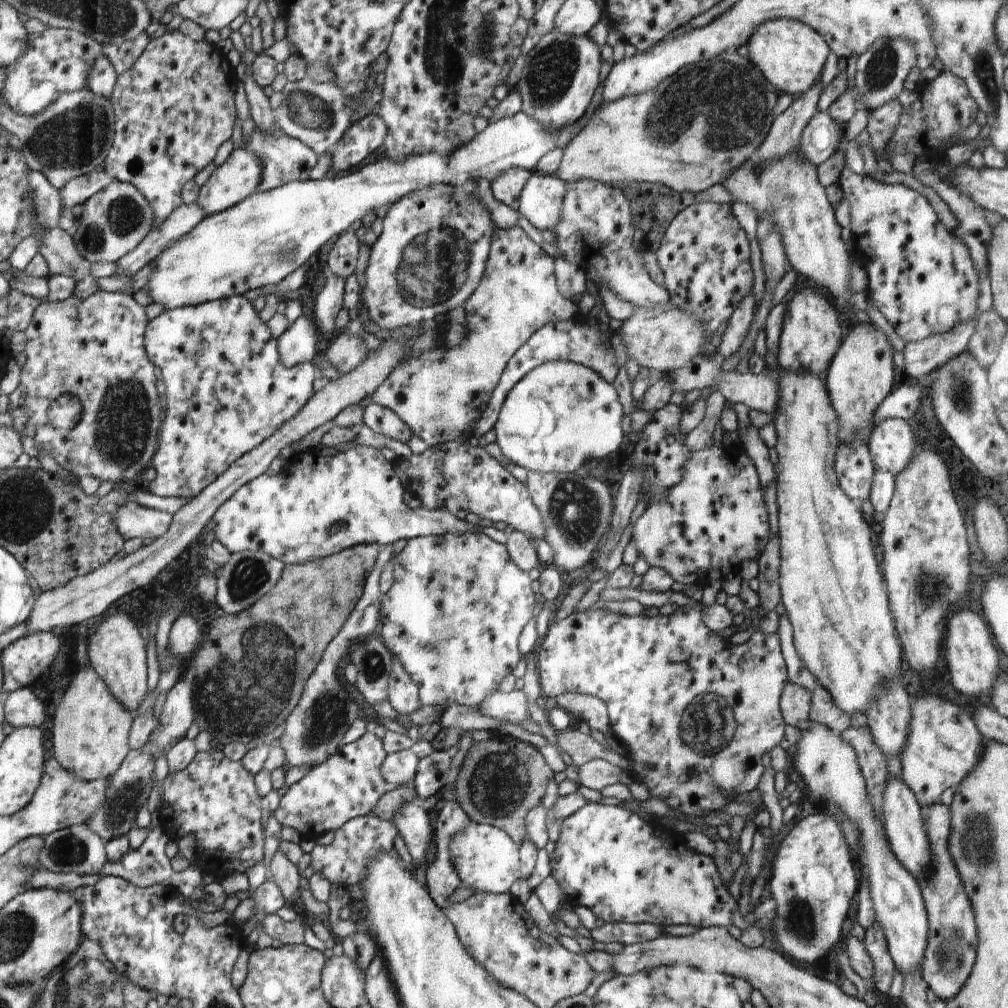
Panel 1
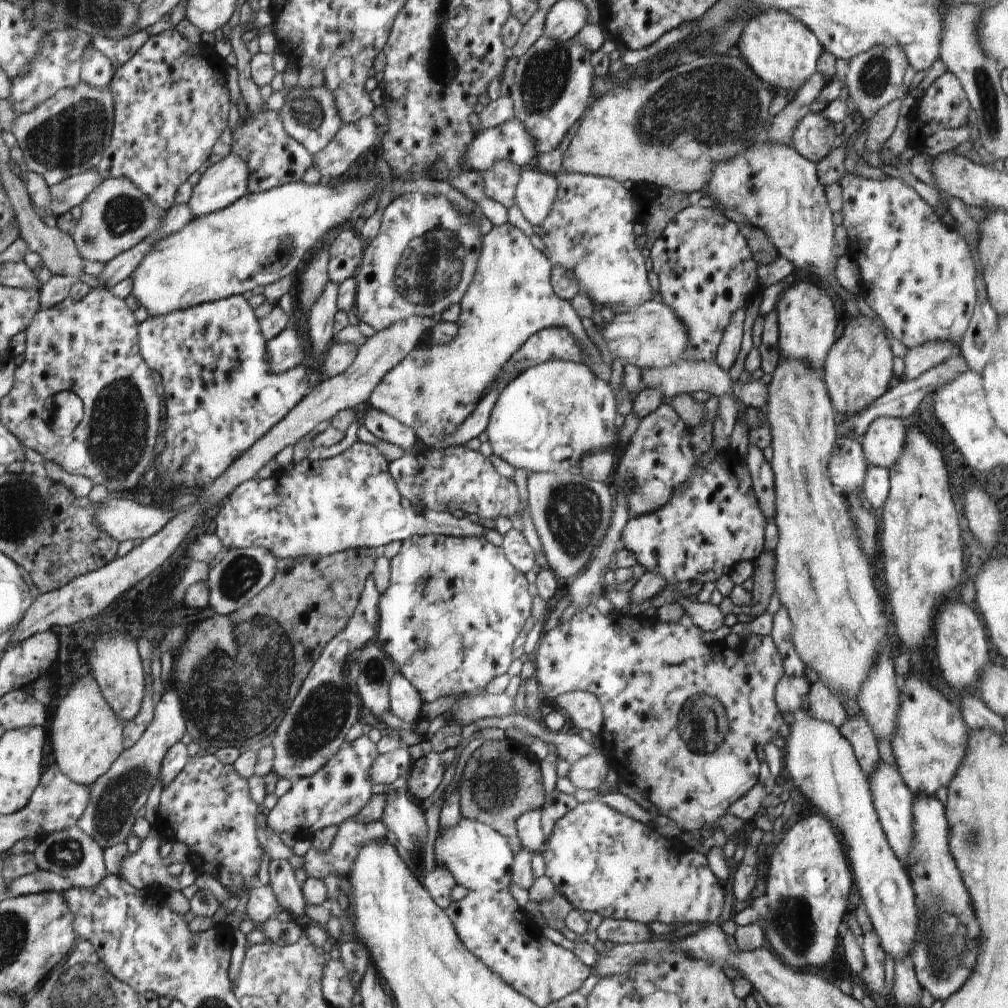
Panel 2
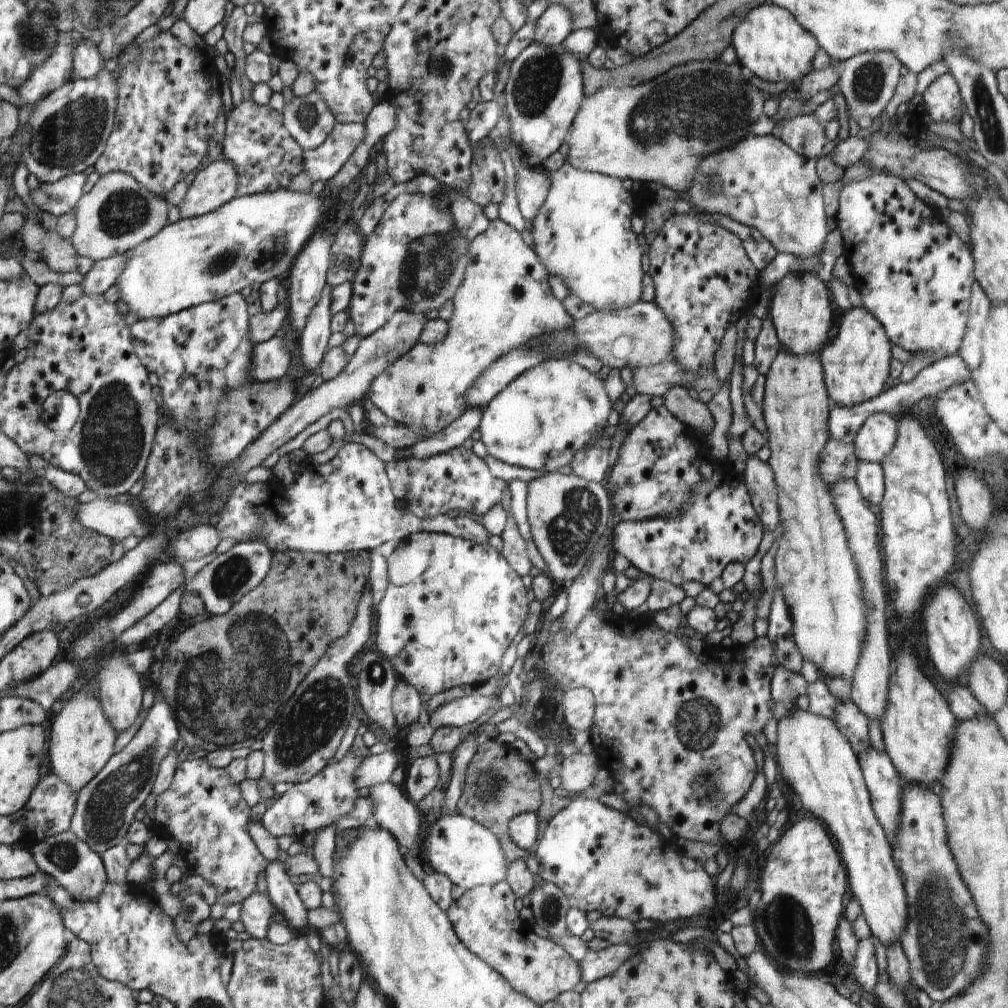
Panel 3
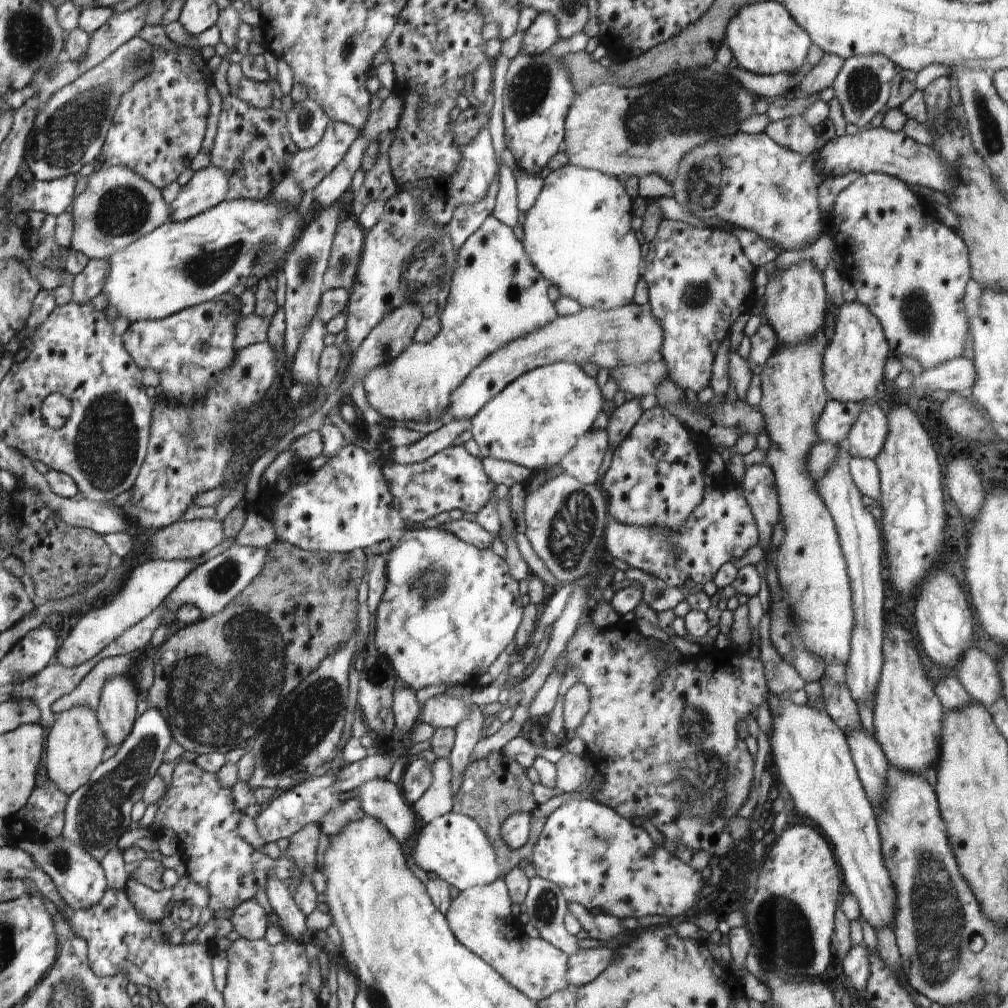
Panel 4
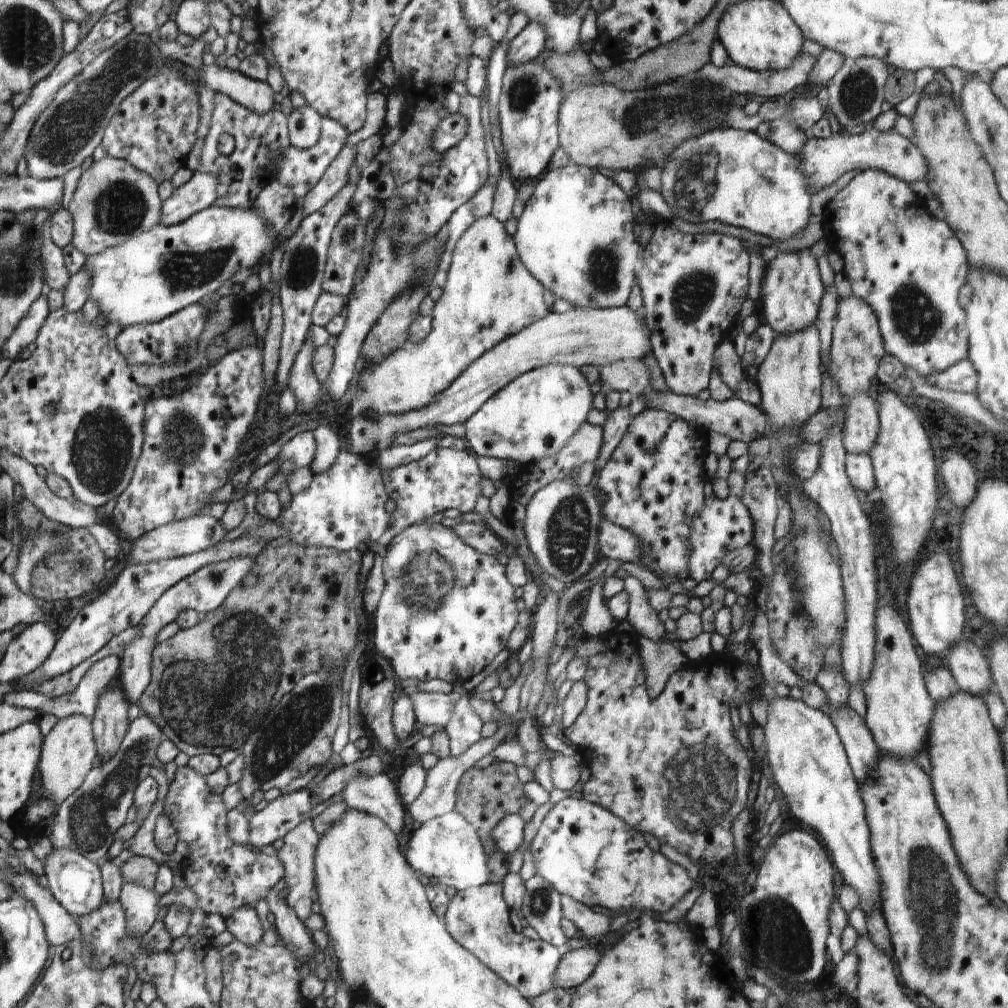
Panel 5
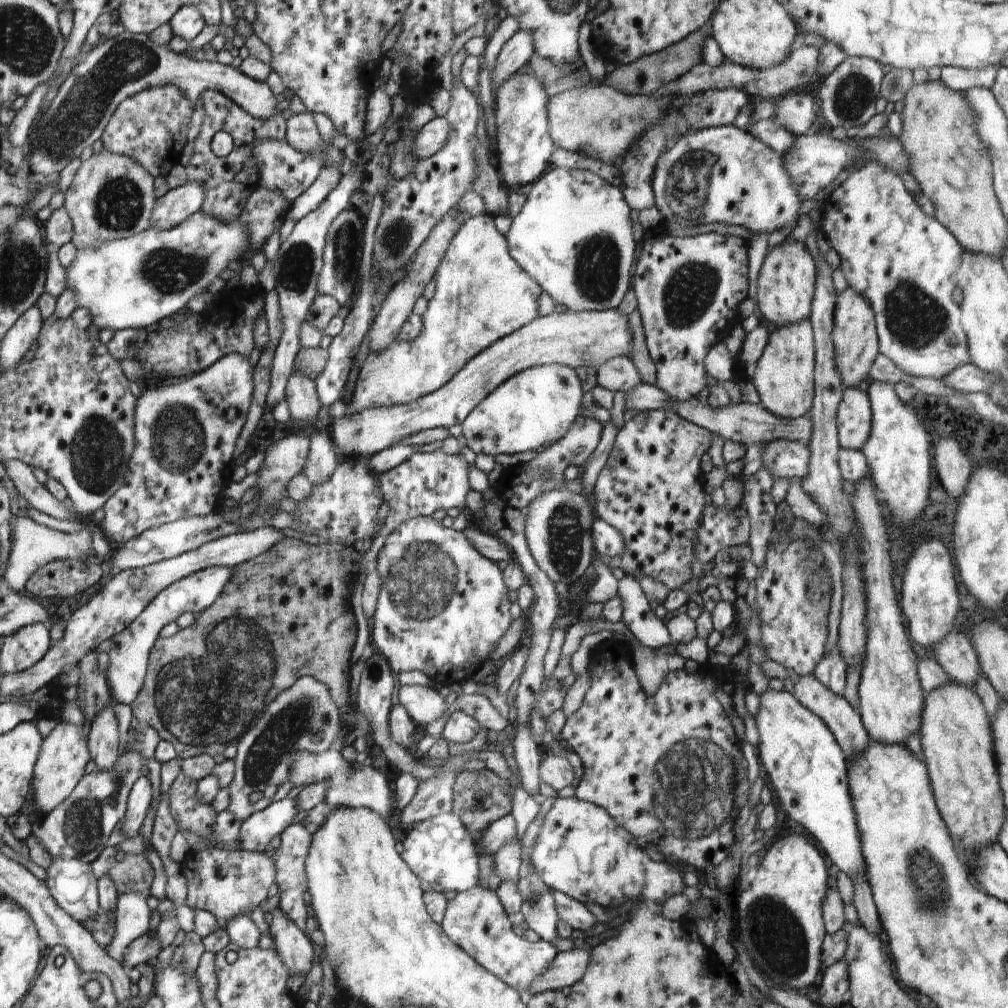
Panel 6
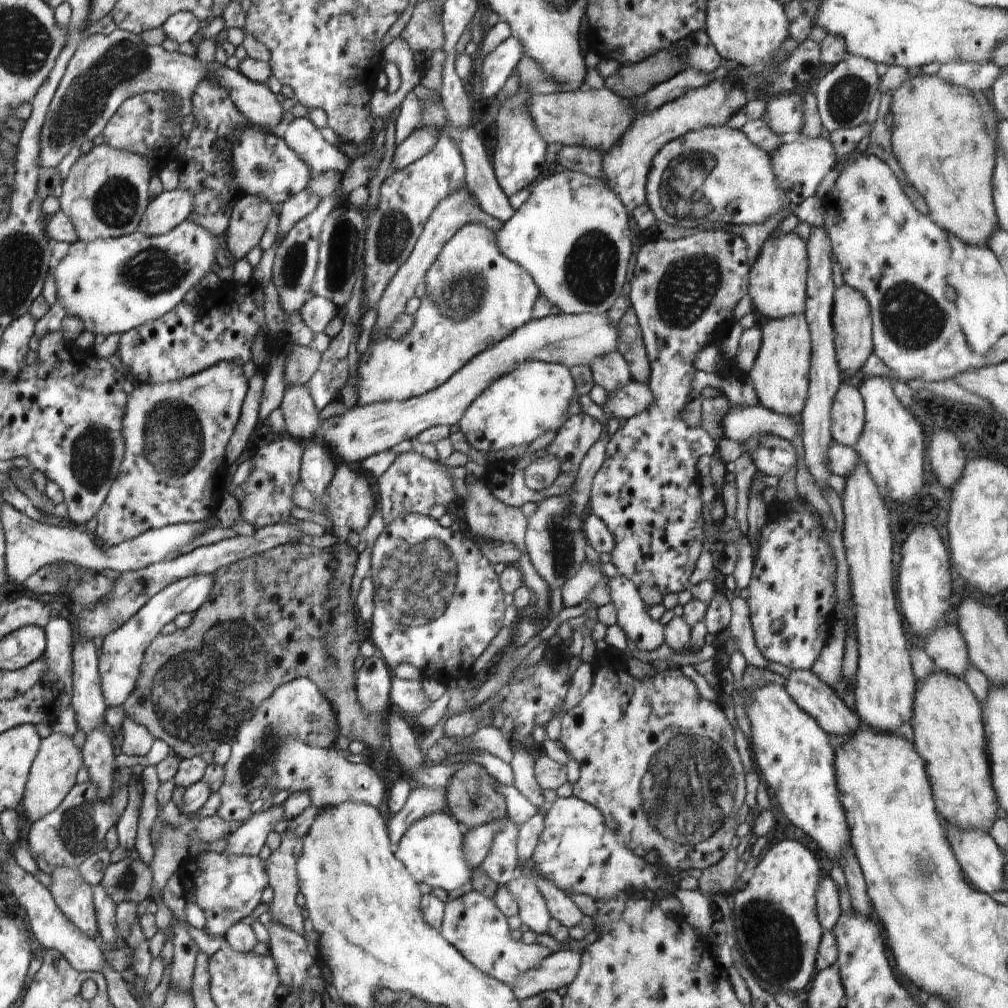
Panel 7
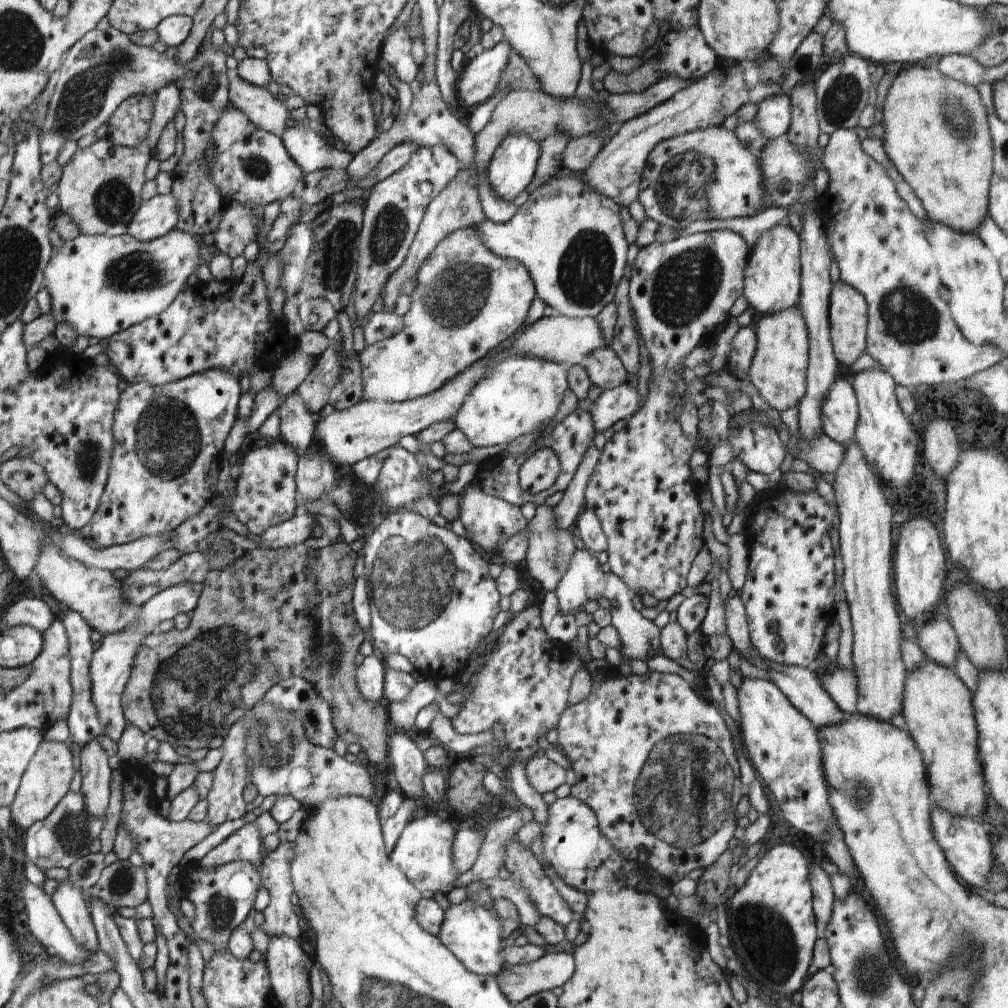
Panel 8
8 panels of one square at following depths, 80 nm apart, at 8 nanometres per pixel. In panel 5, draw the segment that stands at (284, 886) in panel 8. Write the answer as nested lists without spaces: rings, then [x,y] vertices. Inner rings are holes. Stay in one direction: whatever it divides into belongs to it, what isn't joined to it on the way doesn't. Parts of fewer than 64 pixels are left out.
[[[311,819],[302,822],[302,824],[295,826],[290,833],[284,836],[284,845],[278,851],[277,857],[282,861],[284,867],[284,876],[282,880],[285,881],[285,901],[292,910],[295,910],[297,917],[305,923],[312,912],[316,910],[316,904],[312,902],[312,890],[315,888],[315,874],[314,874],[314,853],[316,852],[316,845],[320,840],[320,835],[314,830]]]

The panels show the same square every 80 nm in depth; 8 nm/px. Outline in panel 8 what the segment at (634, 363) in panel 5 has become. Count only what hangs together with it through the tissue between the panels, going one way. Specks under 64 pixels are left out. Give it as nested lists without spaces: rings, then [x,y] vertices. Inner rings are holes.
[[[599,347],[583,359],[588,379],[603,391],[614,389],[626,383],[628,372],[611,347]]]

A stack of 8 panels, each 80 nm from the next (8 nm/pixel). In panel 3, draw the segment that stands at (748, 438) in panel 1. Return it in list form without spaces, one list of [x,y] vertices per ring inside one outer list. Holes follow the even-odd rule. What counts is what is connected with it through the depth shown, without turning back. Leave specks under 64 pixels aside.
[[[749,455],[742,473],[757,517],[765,530],[773,532],[779,523],[779,498],[772,467]]]

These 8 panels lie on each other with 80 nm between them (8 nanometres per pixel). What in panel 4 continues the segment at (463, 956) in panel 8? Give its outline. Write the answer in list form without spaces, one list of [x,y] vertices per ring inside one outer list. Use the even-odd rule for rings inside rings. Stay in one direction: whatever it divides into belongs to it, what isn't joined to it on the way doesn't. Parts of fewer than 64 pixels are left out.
[[[503,878],[486,886],[473,886],[460,891],[451,900],[445,914],[456,940],[479,956],[515,989],[535,1003],[547,999],[553,992],[567,988],[568,955],[542,937],[532,938],[524,932],[525,919],[512,916],[512,904]]]

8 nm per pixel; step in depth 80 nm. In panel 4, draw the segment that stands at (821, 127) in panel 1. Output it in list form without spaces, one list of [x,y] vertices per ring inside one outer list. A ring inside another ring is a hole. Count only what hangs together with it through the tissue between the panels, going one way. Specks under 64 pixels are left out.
[[[802,115],[770,121],[763,130],[776,144],[808,156],[819,150],[822,142]]]

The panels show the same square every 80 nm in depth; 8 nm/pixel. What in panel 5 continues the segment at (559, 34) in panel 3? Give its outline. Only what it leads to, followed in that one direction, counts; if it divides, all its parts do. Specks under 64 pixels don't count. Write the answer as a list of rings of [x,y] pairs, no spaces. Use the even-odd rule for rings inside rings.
[[[528,23],[511,41],[507,48],[508,66],[530,62],[545,50],[547,34],[540,23]]]

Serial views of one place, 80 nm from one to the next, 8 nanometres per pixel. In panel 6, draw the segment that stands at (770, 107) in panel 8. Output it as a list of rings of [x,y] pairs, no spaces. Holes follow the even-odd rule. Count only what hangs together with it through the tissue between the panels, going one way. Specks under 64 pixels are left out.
[[[792,94],[782,97],[776,104],[774,119],[796,137],[807,135],[812,131],[816,109],[816,98],[808,94]]]

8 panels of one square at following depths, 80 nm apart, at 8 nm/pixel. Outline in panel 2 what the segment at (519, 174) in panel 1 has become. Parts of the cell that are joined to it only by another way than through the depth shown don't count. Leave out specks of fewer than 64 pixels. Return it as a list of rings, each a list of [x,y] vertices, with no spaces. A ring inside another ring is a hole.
[[[498,159],[490,168],[479,172],[485,196],[508,208],[515,202],[520,173],[521,168],[514,168],[509,160]]]

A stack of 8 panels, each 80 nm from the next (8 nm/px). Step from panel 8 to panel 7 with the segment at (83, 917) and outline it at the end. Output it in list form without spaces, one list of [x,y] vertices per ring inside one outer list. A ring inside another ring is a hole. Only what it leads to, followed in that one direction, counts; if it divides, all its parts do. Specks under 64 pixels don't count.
[[[56,866],[50,876],[52,880],[47,889],[62,914],[74,922],[80,932],[94,939],[98,928],[92,886],[82,880],[78,868],[70,866]]]

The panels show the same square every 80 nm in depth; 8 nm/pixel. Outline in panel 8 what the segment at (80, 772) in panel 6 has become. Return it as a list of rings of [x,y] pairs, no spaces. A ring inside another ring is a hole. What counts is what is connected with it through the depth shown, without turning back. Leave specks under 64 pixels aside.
[[[44,740],[38,753],[32,758],[31,764],[24,774],[24,782],[20,782],[19,793],[10,806],[12,823],[20,830],[26,830],[34,824],[47,818],[58,802],[70,791],[74,776],[73,754],[71,746],[66,742],[51,742]]]

